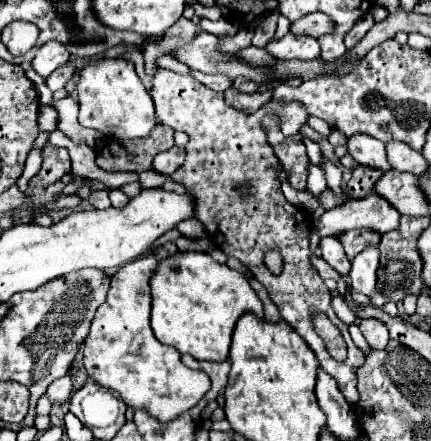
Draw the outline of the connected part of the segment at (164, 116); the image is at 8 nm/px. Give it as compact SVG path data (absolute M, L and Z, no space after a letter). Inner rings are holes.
M162 68L152 78L150 92L158 122L170 126L172 130L182 130L190 138L186 144L186 162L172 174L172 178L192 196L196 196L196 218L206 226L206 230L210 228L214 242L226 256L236 256L254 274L254 278L264 284L282 318L312 348L320 368L338 380L338 388L342 390L344 398L350 406L354 406L358 402L356 370L364 364L366 356L360 348L354 346L348 326L340 322L332 310L330 290L310 262L312 220L302 208L286 202L280 190L280 180L276 176L280 162L276 160L274 150L266 140L266 132L260 126L260 120L266 114L276 114L282 124L282 134L296 136L310 114L304 110L304 106L300 106L300 102L286 104L276 98L270 98L258 112L246 114L224 104L224 94L210 90L190 76ZM242 186L248 186L248 196L240 192ZM268 250L278 250L284 256L284 272L280 276L272 276L272 272L262 262L262 256ZM314 312L326 314L342 332L348 346L346 360L338 362L328 354L322 338L314 332Z

